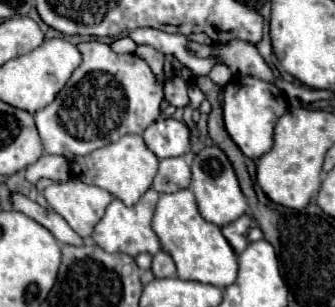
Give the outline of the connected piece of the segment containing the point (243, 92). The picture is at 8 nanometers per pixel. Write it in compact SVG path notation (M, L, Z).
M235 76L223 88L223 118L225 128L233 142L241 148L247 158L261 158L269 148L273 148L273 128L277 120L289 110L287 96L269 82L253 76Z

